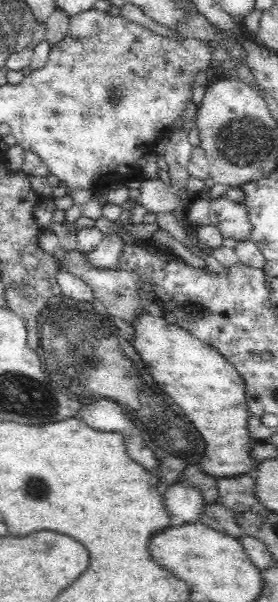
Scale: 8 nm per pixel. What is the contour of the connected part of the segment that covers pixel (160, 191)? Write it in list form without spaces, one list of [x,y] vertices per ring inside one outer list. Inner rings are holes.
[[[160,179],[145,180],[141,185],[138,200],[140,204],[145,206],[150,212],[172,212],[183,227],[190,229],[184,219],[186,207],[183,204],[183,201],[177,200],[177,198],[172,195],[172,189],[170,189],[170,186],[164,184]]]

